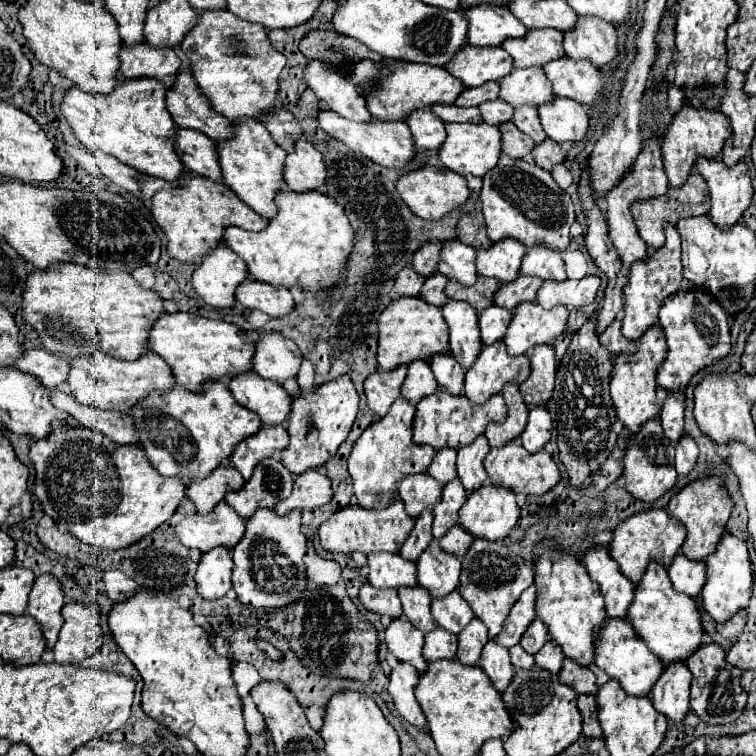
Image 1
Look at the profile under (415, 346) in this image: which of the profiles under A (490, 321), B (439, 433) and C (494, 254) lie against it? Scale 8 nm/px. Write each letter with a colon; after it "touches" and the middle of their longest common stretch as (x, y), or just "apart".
A: apart
B: apart
C: apart

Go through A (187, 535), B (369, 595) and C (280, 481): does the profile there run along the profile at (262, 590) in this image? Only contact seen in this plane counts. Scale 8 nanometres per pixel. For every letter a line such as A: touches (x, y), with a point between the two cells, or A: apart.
A: touches (242, 534)
B: apart
C: touches (257, 509)

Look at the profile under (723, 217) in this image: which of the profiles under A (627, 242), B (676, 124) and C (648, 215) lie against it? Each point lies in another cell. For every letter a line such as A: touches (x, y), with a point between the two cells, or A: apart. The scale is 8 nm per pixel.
A: apart
B: touches (703, 156)
C: touches (707, 188)

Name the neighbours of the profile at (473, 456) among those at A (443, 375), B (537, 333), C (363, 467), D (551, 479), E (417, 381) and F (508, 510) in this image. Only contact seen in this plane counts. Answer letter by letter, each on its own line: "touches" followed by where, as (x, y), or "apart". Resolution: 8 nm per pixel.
A: apart
B: apart
C: apart
D: touches (484, 466)
E: apart
F: touches (478, 488)

